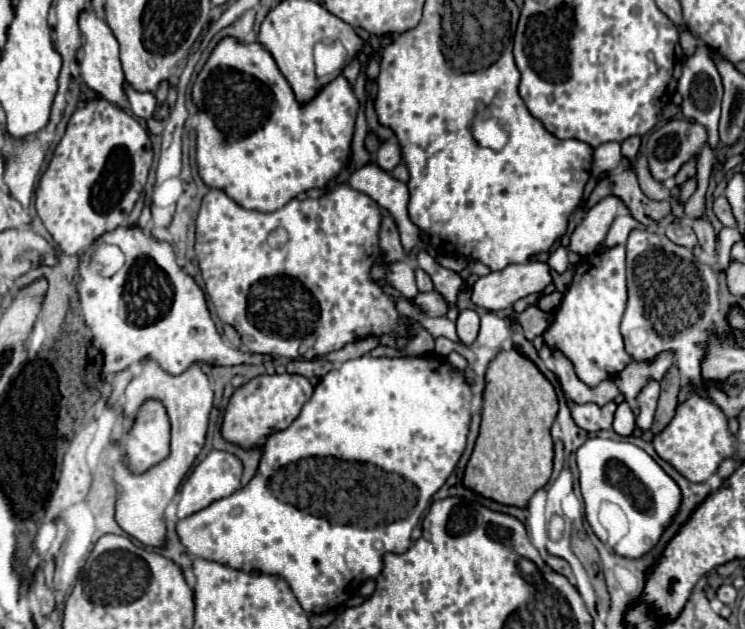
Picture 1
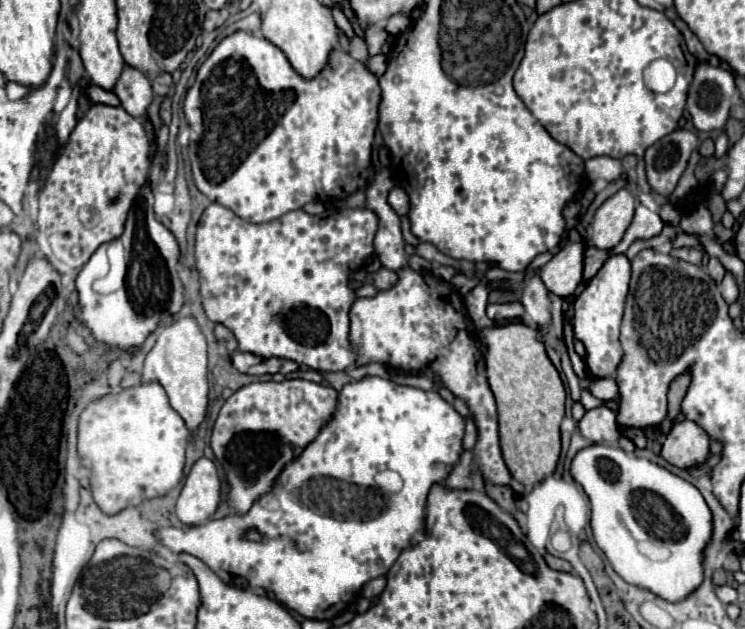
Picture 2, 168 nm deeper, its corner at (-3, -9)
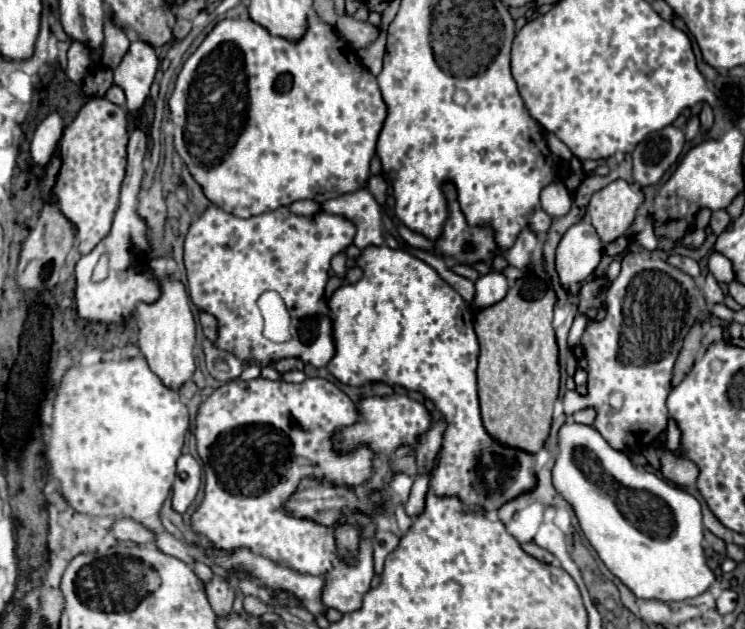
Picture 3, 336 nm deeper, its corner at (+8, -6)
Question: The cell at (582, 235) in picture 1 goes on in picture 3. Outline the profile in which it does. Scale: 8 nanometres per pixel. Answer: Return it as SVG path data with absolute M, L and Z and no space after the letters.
M614 180L592 196L588 216L604 244L624 236L630 230L638 208L644 202L642 188L636 180L633 183Z

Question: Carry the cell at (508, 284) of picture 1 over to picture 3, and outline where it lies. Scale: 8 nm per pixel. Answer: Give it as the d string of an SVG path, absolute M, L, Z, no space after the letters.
M580 220L568 228L556 250L556 270L564 288L584 282L602 260L602 242L596 228Z

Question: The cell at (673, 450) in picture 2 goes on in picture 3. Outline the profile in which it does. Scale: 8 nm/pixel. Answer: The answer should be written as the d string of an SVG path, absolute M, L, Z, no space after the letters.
M670 420L668 430L666 430L666 448L670 452L674 452L674 450L680 448L680 430L678 430L678 426L676 426L674 420Z

